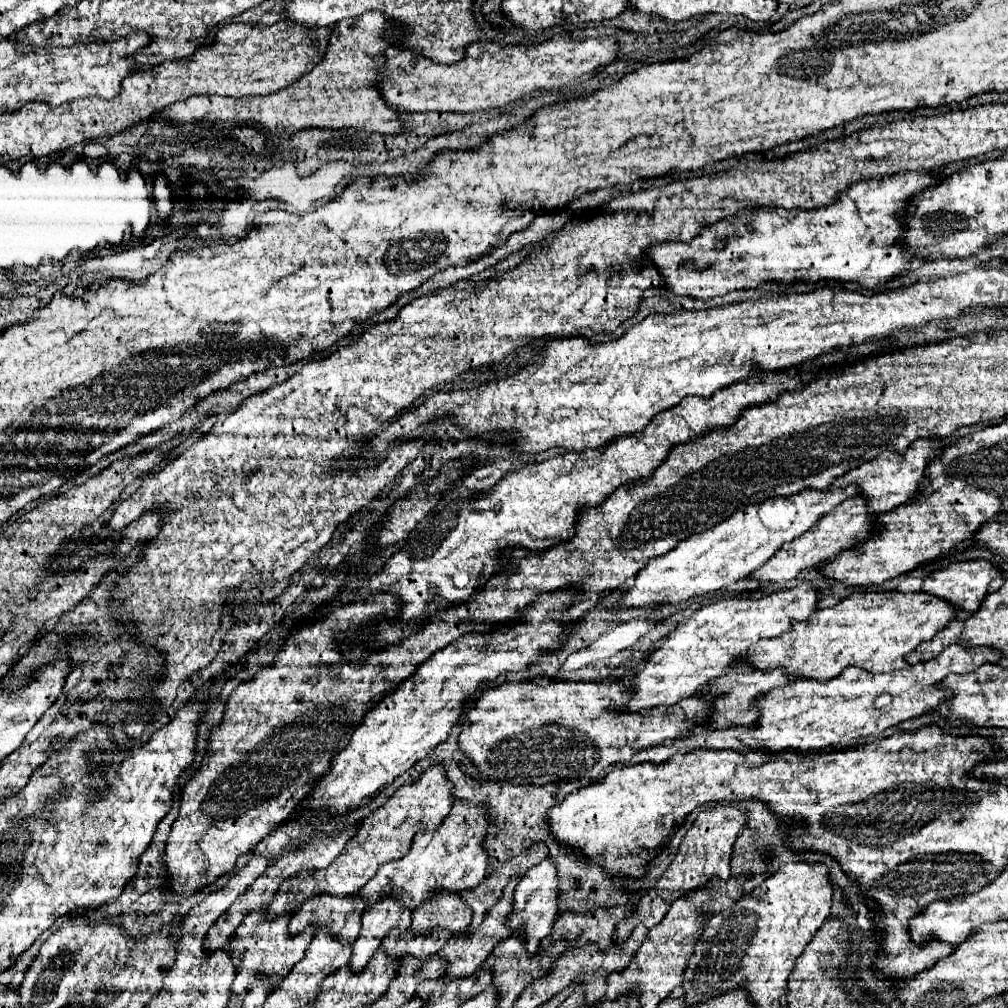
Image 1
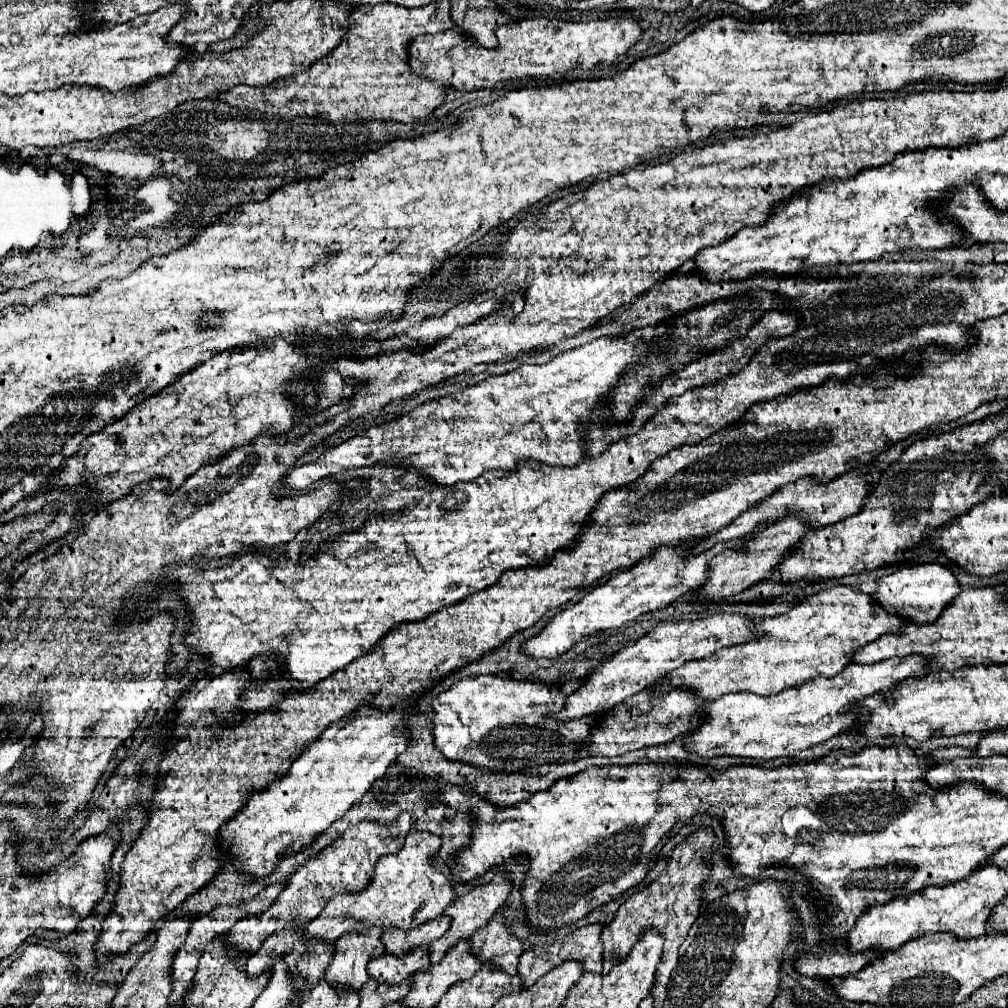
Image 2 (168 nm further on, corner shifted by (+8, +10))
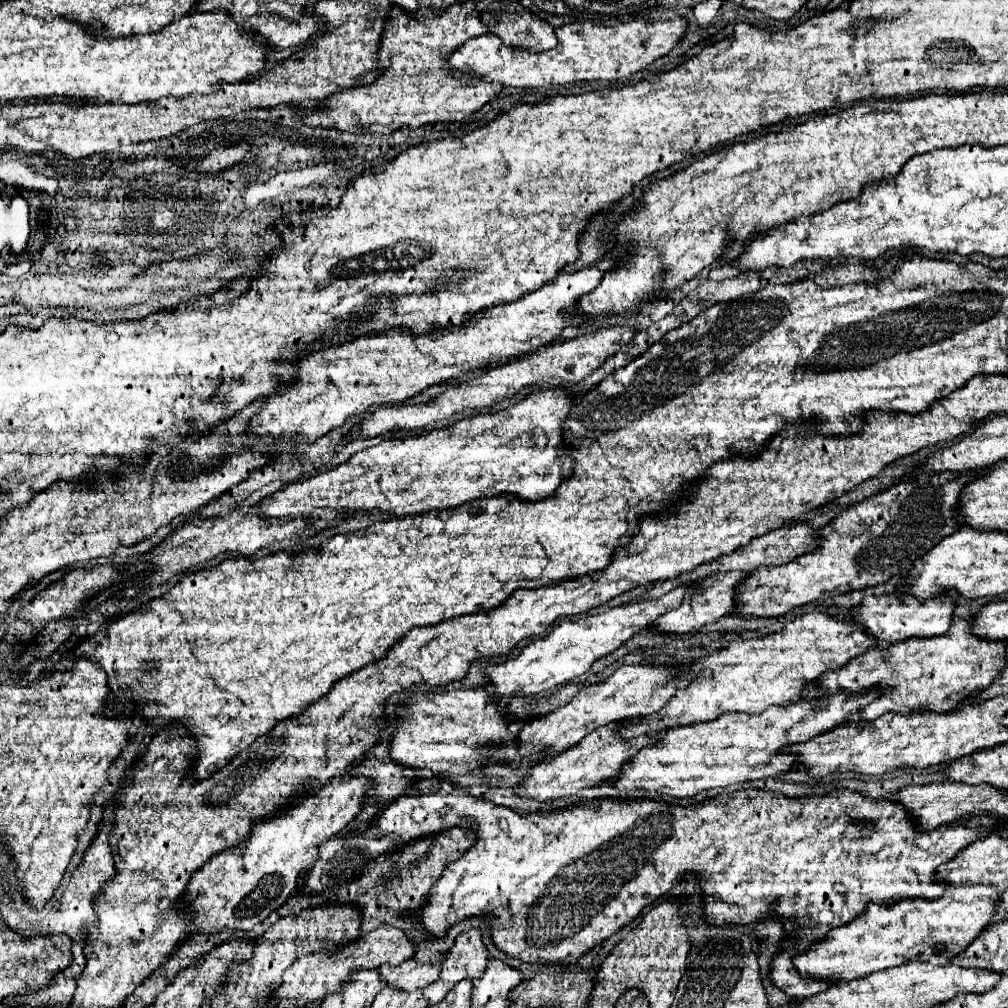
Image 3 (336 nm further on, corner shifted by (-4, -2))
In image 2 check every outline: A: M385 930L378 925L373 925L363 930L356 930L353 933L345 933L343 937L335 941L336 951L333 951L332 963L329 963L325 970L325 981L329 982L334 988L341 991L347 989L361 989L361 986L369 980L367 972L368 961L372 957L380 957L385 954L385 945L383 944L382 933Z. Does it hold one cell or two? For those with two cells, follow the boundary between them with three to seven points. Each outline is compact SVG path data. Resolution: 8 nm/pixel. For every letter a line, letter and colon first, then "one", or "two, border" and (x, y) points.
A: one

